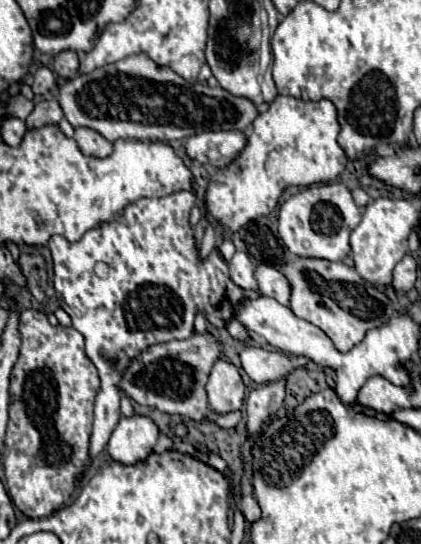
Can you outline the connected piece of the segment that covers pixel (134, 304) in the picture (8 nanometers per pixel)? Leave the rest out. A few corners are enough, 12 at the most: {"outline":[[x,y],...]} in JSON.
{"outline":[[191,191],[49,241],[55,293],[101,377],[89,463],[117,383],[155,343],[215,329],[243,291],[199,255]]}

